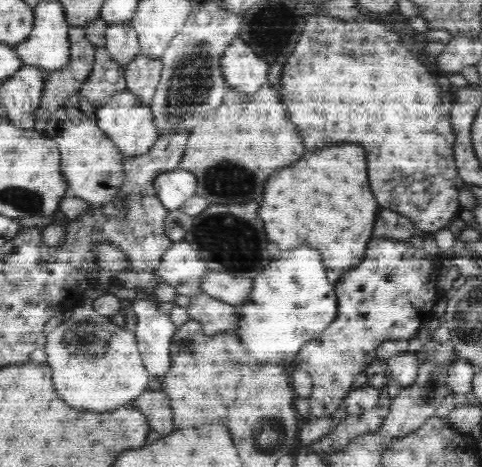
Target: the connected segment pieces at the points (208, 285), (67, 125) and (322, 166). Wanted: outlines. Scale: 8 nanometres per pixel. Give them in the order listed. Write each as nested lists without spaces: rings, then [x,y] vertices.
[[[208,271],[200,283],[202,293],[237,305],[249,299],[253,287],[252,275],[236,276],[228,271]]]
[[[79,93],[72,95],[62,108],[54,111],[42,133],[50,137],[61,154],[61,173],[68,180],[66,197],[87,200],[92,205],[103,205],[116,199],[125,184],[124,156],[114,141],[98,126],[96,105]]]
[[[340,144],[306,152],[298,164],[270,176],[260,202],[266,234],[282,250],[310,244],[322,252],[326,268],[343,273],[362,262],[378,212],[366,176],[366,152],[358,144]]]

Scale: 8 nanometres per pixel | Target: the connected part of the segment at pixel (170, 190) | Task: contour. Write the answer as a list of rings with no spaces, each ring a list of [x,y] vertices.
[[[178,168],[160,173],[153,187],[169,211],[180,209],[186,200],[197,194],[197,177],[193,172]]]

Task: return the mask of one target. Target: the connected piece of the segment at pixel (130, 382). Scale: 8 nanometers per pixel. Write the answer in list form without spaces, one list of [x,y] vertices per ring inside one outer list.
[[[96,285],[87,289],[70,316],[47,334],[44,348],[48,355],[46,364],[52,368],[54,388],[58,388],[62,400],[74,408],[96,412],[126,406],[148,391],[151,377],[141,360],[135,334],[94,310],[94,300],[101,294]]]

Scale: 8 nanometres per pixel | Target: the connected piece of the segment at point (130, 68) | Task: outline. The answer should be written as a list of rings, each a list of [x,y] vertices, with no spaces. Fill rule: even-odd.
[[[141,52],[138,53],[136,58],[124,67],[123,77],[127,90],[133,92],[142,104],[150,104],[162,69],[161,59],[150,58]]]

